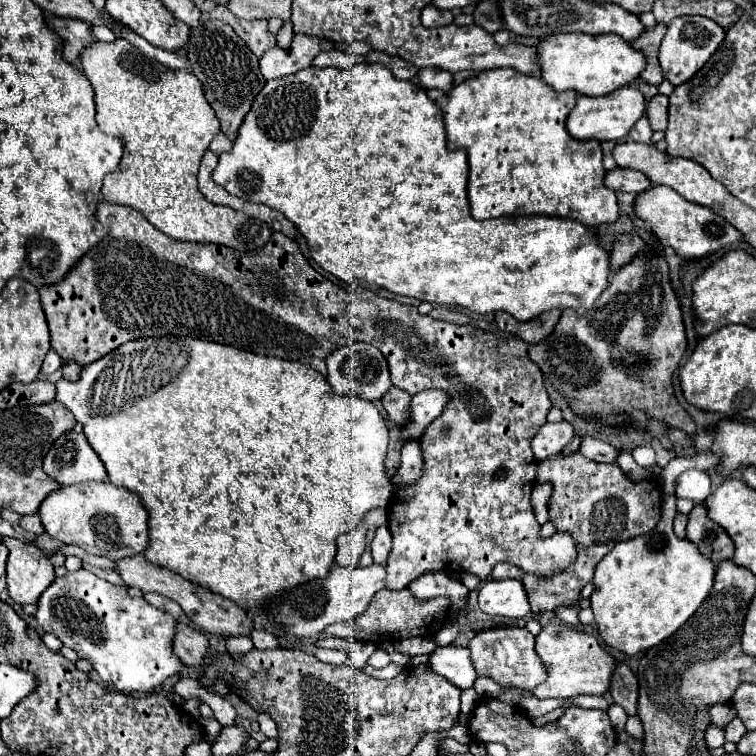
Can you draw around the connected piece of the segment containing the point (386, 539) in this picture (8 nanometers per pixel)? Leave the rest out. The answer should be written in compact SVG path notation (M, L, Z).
M383 523L377 527L373 543L371 543L371 553L373 553L375 563L385 563L389 549L391 549L391 531L389 531L387 523Z

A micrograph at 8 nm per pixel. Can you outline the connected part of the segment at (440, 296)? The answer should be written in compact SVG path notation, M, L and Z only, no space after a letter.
M357 63L349 69L335 69L335 67L307 67L293 75L285 75L279 79L271 79L265 83L261 93L255 97L255 103L251 105L251 111L243 119L243 125L239 127L239 133L231 145L229 151L219 155L219 163L213 169L213 181L221 185L227 193L243 197L253 203L263 203L267 207L273 207L281 211L305 237L311 257L315 263L319 263L325 271L333 273L346 284L363 281L379 285L395 295L415 297L419 301L431 301L437 305L461 305L475 313L491 313L491 311L507 311L517 321L529 321L549 309L575 309L579 315L587 313L595 299L605 291L607 279L611 275L609 269L609 255L607 251L597 243L597 235L593 229L587 229L585 225L561 219L561 217L517 217L517 219L487 219L487 221L475 221L469 211L467 201L467 155L465 151L451 151L447 149L445 141L445 125L443 125L443 113L441 109L427 97L427 93L403 79L395 79L389 69L381 63Z

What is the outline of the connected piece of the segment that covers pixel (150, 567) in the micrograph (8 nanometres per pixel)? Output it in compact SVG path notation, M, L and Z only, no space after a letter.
M143 553L135 555L135 557L125 557L125 559L115 561L115 571L121 575L121 579L125 581L127 587L137 587L143 593L159 593L159 595L169 597L175 603L179 603L181 609L185 611L185 615L189 617L189 621L201 631L231 637L231 635L249 635L249 631L253 629L249 615L243 609L239 609L239 605L235 605L233 601L227 601L225 597L219 597L217 593L211 593L211 591L179 577L177 573L173 573L165 567L149 563L143 557Z

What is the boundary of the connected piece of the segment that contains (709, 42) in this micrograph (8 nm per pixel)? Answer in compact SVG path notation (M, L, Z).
M699 15L675 17L671 25L667 27L667 33L659 49L659 63L663 69L663 77L671 81L673 85L681 85L689 81L707 63L707 59L717 51L723 39L725 39L725 29L721 29L715 21L707 17L699 17Z

